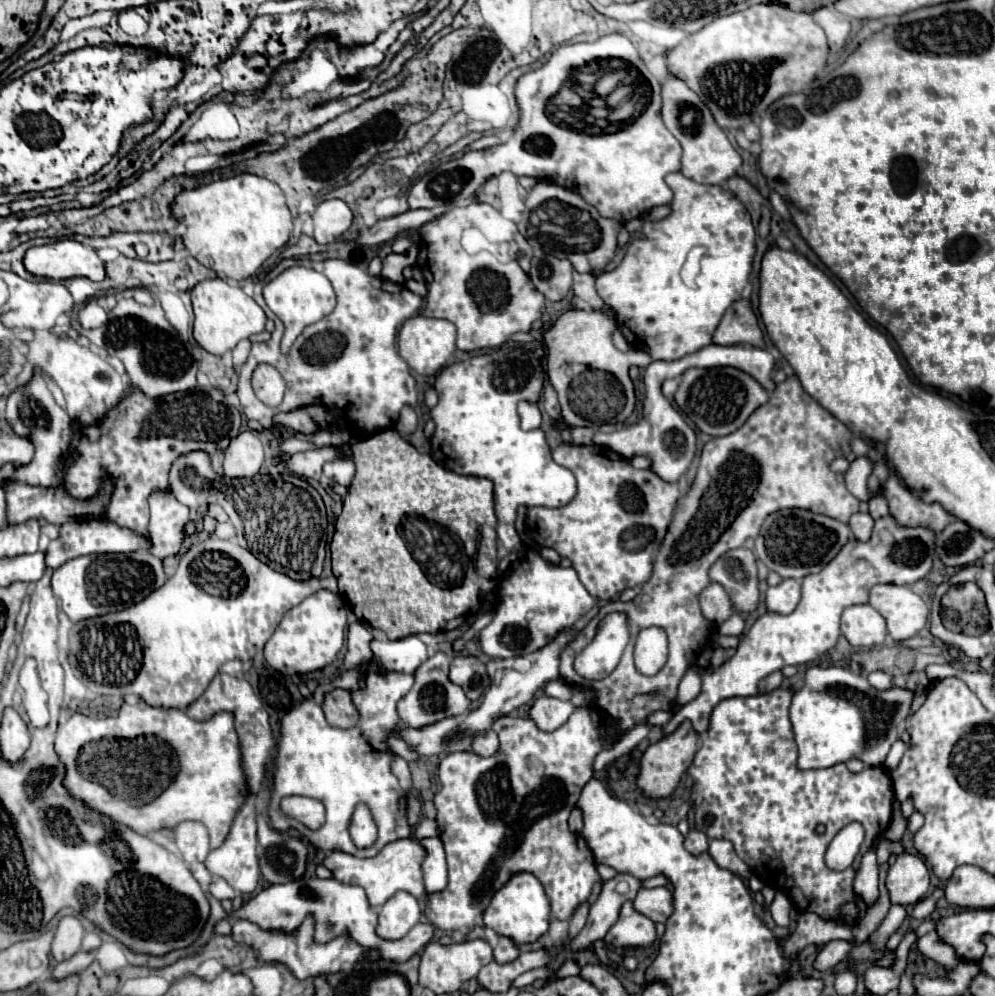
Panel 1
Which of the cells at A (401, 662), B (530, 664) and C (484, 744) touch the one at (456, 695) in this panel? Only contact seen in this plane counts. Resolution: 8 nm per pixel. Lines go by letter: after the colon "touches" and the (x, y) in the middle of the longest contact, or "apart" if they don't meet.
A: touches (420, 664)
B: touches (467, 711)
C: apart

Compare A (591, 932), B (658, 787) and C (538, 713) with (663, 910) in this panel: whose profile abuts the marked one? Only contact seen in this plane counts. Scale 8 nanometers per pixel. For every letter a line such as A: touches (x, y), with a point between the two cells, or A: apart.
A: touches (636, 893)
B: apart
C: apart

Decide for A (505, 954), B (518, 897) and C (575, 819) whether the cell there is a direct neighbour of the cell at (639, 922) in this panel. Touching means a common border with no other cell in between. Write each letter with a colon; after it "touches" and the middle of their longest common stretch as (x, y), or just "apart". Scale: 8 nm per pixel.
A: apart
B: apart
C: apart

